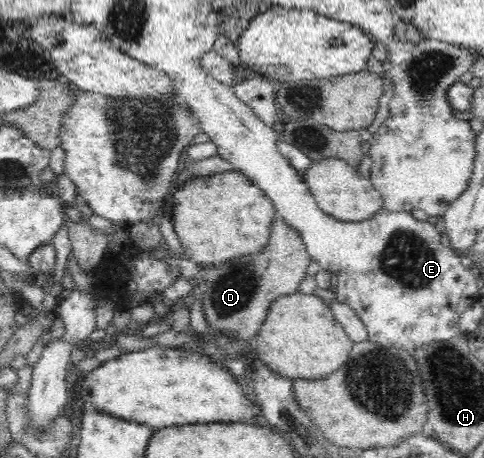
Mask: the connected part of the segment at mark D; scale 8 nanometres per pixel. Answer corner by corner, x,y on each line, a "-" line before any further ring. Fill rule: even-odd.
276,215
267,246
262,251
202,266
205,282
202,299
207,322
217,330
237,336
244,344
251,344
273,302
278,297
298,293
310,260
312,257
307,252
302,235

